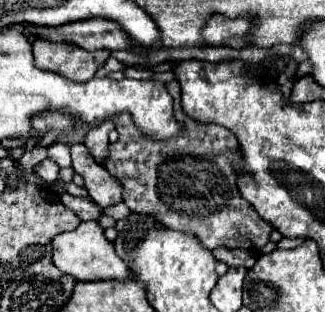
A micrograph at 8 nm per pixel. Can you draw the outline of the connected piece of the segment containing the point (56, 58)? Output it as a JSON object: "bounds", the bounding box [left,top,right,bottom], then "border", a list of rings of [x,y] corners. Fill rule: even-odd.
{"bounds":[34,40,110,82],"border":[[[46,40],[34,42],[36,68],[62,74],[72,82],[88,82],[108,60],[110,50],[88,52],[72,44],[54,44]]]}

